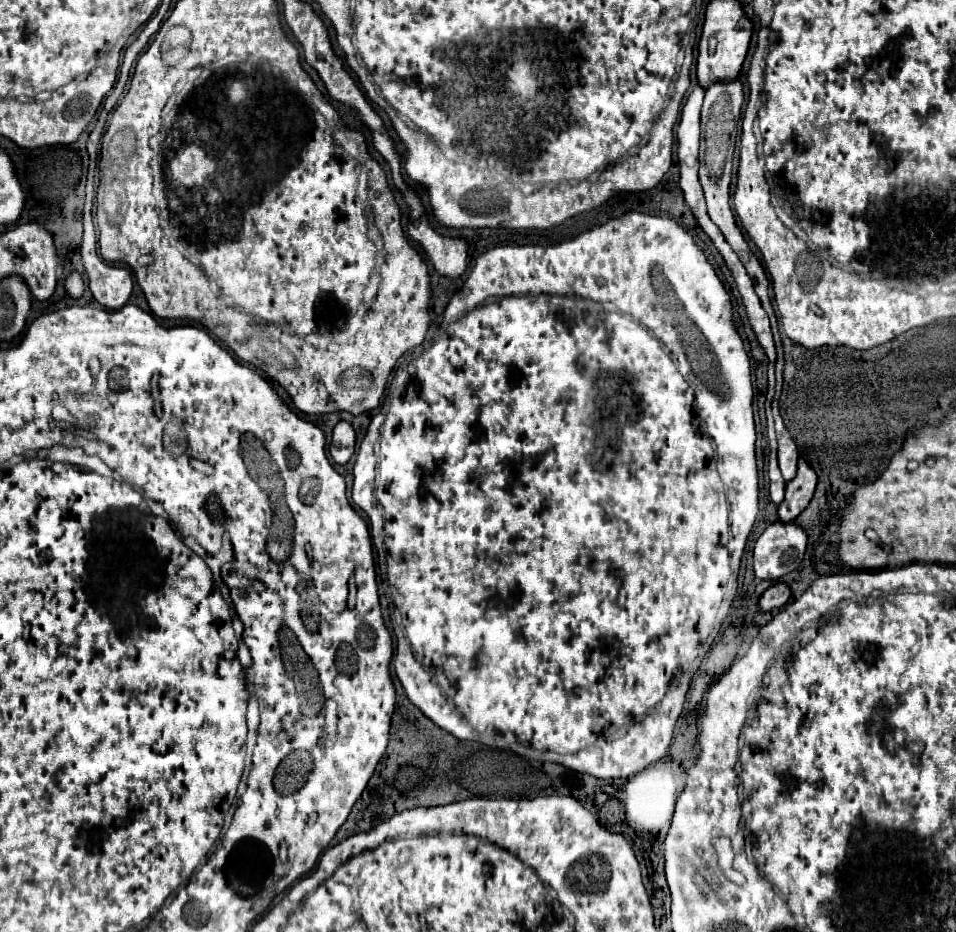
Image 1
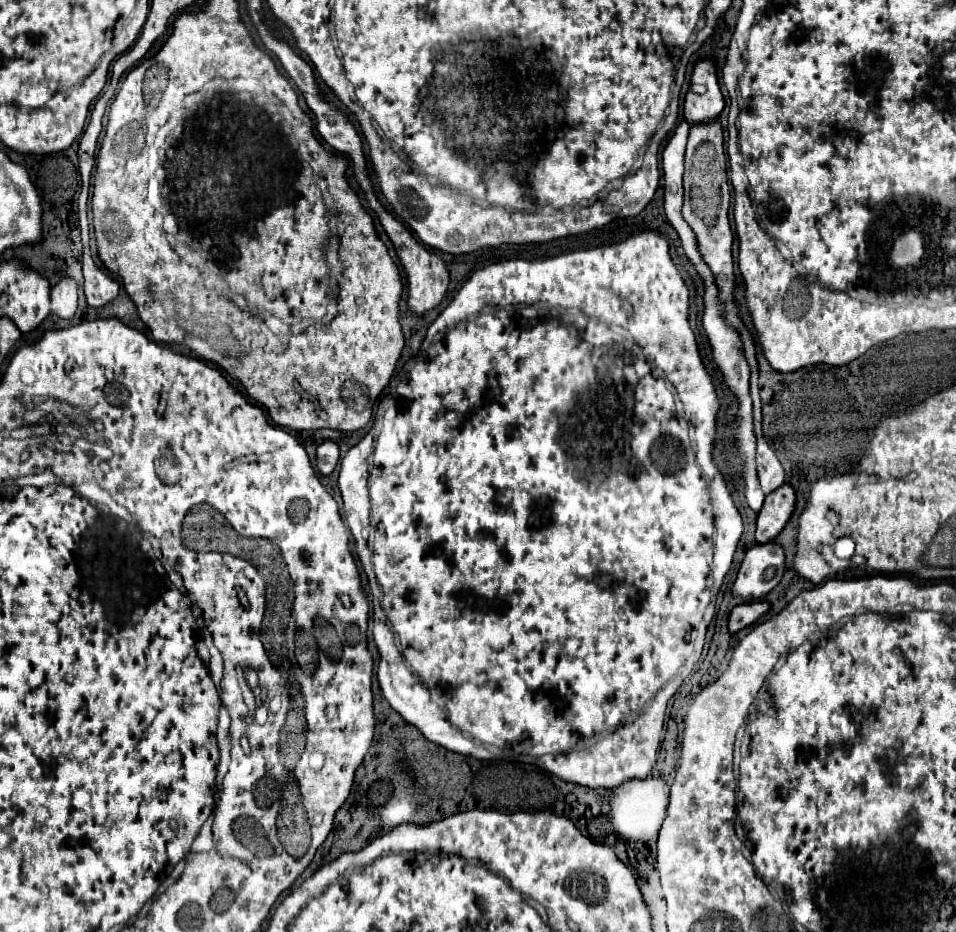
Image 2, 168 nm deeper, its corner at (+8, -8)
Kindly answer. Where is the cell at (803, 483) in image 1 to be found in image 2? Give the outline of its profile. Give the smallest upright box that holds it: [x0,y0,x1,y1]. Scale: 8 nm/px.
[757,482,795,544]

